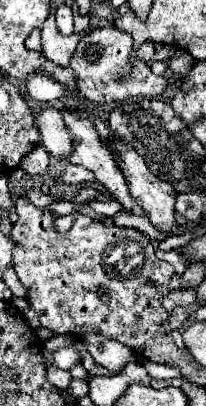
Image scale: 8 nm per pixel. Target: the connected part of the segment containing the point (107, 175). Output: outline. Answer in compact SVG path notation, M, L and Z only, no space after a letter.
M63 108L61 114L63 114L63 120L65 120L65 128L69 130L69 136L71 136L71 142L73 142L73 152L67 156L67 162L77 164L77 166L83 166L83 168L87 168L89 172L93 172L95 178L117 198L117 202L123 206L123 210L127 210L127 212L131 212L131 214L137 214L137 216L145 216L145 214L141 214L141 208L129 198L129 190L127 190L125 176L123 176L123 172L117 168L113 156L109 156L109 150L101 144L97 130L93 130L93 122L91 122L89 118L77 116L73 108Z

